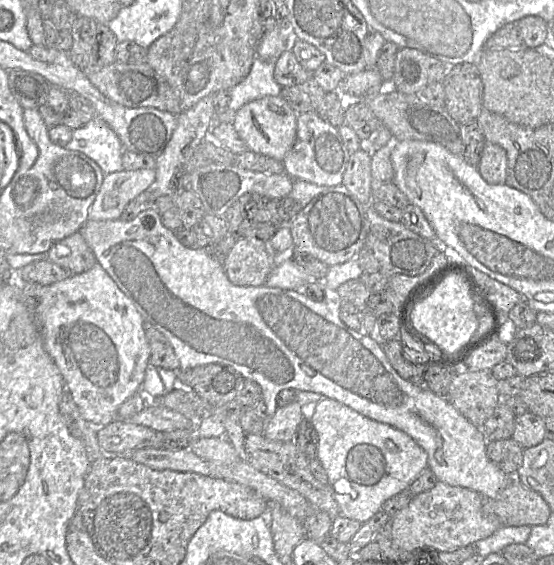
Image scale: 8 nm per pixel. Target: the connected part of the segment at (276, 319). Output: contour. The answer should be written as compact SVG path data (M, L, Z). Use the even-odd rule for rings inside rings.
M151 207L131 221L122 219L107 221L88 220L79 230L86 243L92 250L97 263L99 263L108 275L113 279L118 288L132 301L136 310L141 315L145 324L156 328L168 340L179 362L179 369L185 370L200 365L217 363L234 368L244 379L250 379L258 383L262 390L262 400L265 402L267 416L263 420L263 430L270 418L277 410L276 397L283 389L311 391L321 394L323 397L336 400L359 414L374 421L388 424L409 435L428 454L428 468L437 477L438 481L450 486L460 486L478 492L482 497L496 498L500 492L510 483L512 477L505 474L487 456L487 439L481 428L467 420L449 401L442 398L425 386L415 385L403 379L392 367L387 359L381 342L376 336L370 336L363 331L356 331L346 326L340 319L340 306L342 301L335 295L330 295L322 301L314 301L305 296L300 290L280 289L262 286L236 286L232 284L223 268L222 259L206 252L201 248L188 248L182 245L175 233L166 228L161 221L155 207Z

